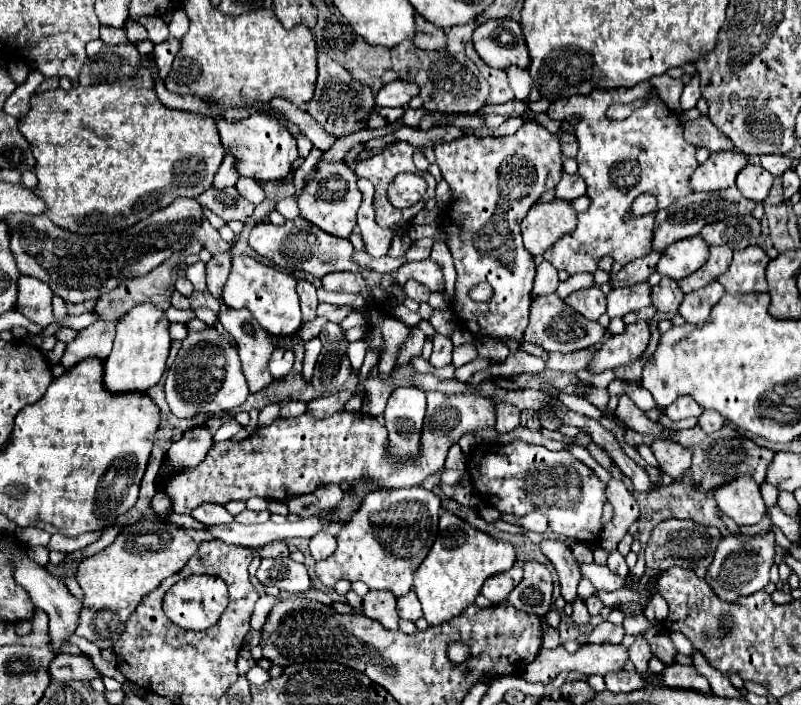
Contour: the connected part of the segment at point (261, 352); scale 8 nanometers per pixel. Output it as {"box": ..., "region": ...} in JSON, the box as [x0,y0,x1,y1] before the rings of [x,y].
{"box":[218,305,274,391],"region":[[[222,305],[218,319],[238,343],[242,371],[248,379],[250,391],[260,391],[270,385],[272,375],[268,371],[268,359],[274,351],[272,337],[256,325],[256,319],[248,309],[228,309]]]}

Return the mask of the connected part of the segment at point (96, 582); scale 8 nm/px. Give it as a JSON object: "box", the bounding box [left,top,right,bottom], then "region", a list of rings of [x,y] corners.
{"box":[76,521,198,649],"region":[[[142,521],[128,525],[112,545],[78,565],[76,579],[84,591],[84,605],[76,635],[86,637],[100,649],[112,647],[116,637],[120,637],[124,631],[128,617],[136,611],[136,605],[140,605],[142,597],[154,591],[166,577],[178,573],[188,563],[192,553],[196,553],[196,549],[198,543],[186,535],[184,529],[170,523]]]}

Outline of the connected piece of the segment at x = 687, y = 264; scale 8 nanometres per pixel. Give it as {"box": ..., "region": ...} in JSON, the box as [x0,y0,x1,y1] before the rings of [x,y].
{"box":[656,235,708,281],"region":[[[696,235],[664,249],[656,265],[656,271],[662,277],[680,281],[682,277],[688,277],[690,273],[698,271],[706,263],[706,259],[708,259],[708,245],[704,245],[704,241]]]}

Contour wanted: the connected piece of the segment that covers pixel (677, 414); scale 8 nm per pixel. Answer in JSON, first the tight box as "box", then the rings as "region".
{"box":[664,397,704,421],"region":[[[678,397],[672,405],[668,405],[664,409],[664,413],[672,419],[672,421],[680,421],[686,417],[700,417],[704,409],[700,409],[700,405],[696,405],[696,401],[692,401],[692,397]]]}

